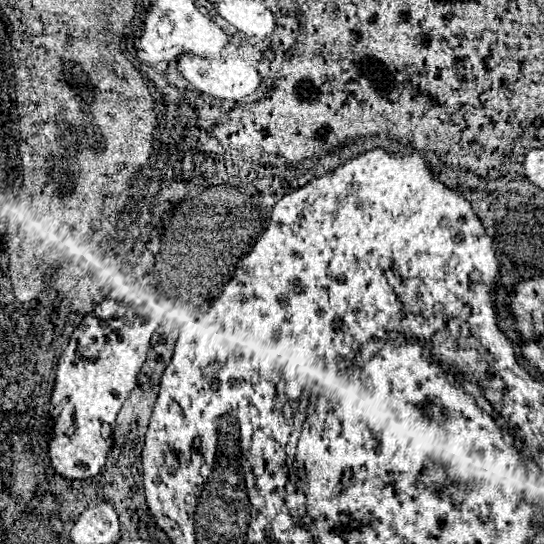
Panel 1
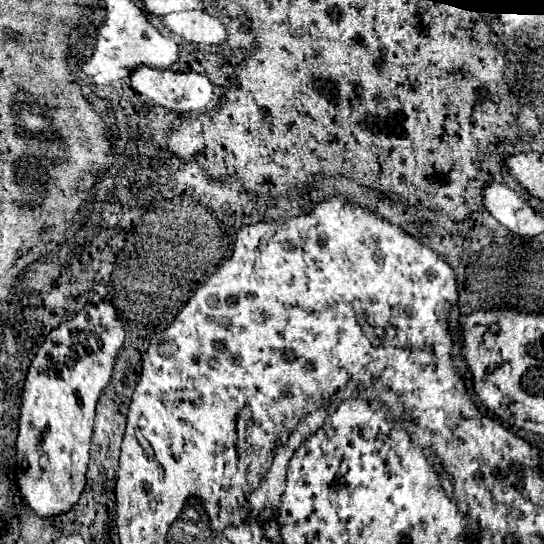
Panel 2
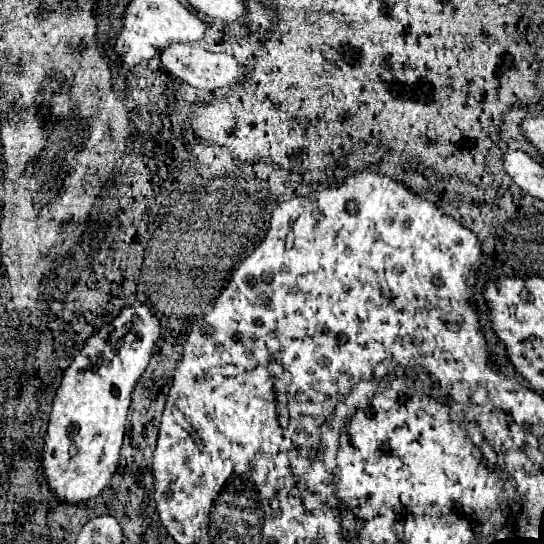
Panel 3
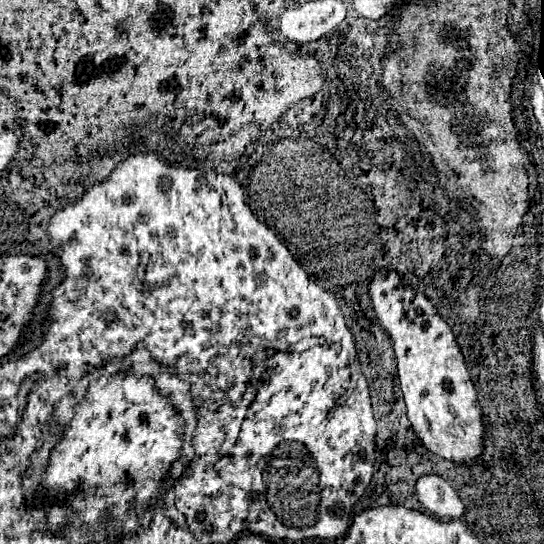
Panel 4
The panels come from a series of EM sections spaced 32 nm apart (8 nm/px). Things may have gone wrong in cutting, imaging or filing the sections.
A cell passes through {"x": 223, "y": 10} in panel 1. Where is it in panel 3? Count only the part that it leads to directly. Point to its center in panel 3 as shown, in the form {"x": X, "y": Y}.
{"x": 219, "y": 3}

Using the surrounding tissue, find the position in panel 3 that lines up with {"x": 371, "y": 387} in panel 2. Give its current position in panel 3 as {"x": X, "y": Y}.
{"x": 405, "y": 357}

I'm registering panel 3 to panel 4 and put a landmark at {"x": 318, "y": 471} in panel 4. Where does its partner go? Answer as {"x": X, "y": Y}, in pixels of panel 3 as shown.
{"x": 211, "y": 511}

